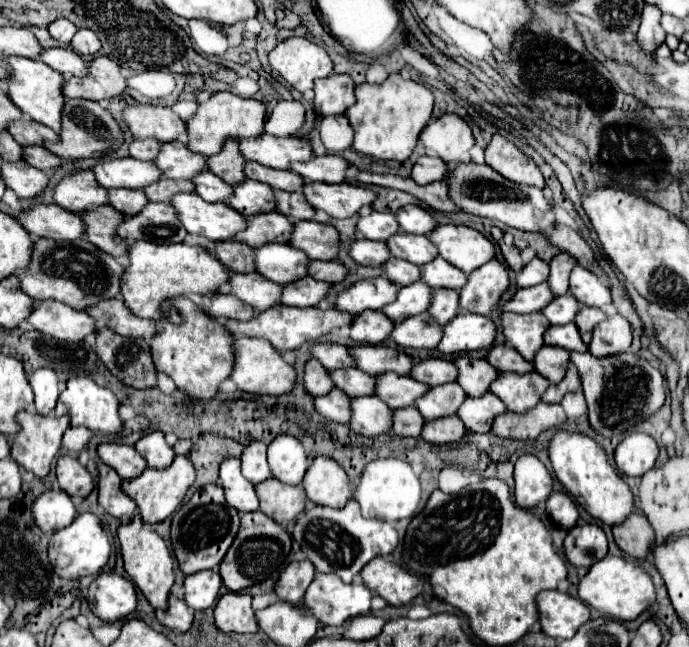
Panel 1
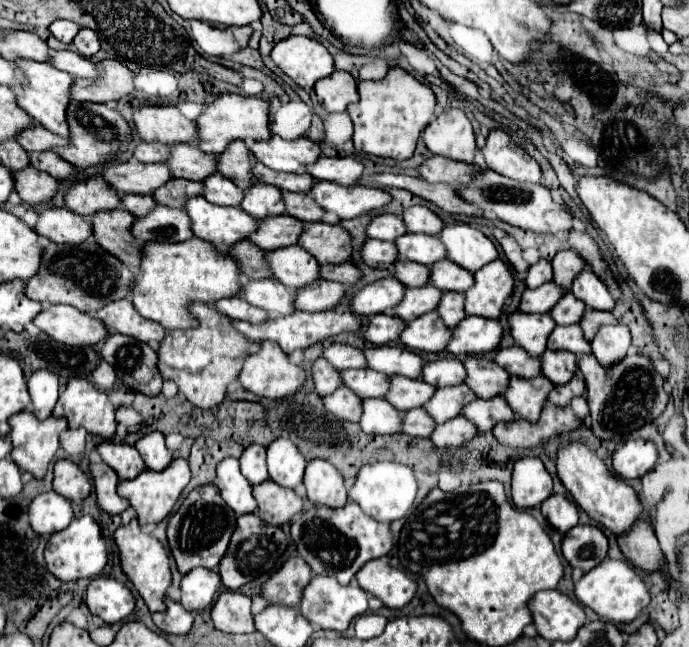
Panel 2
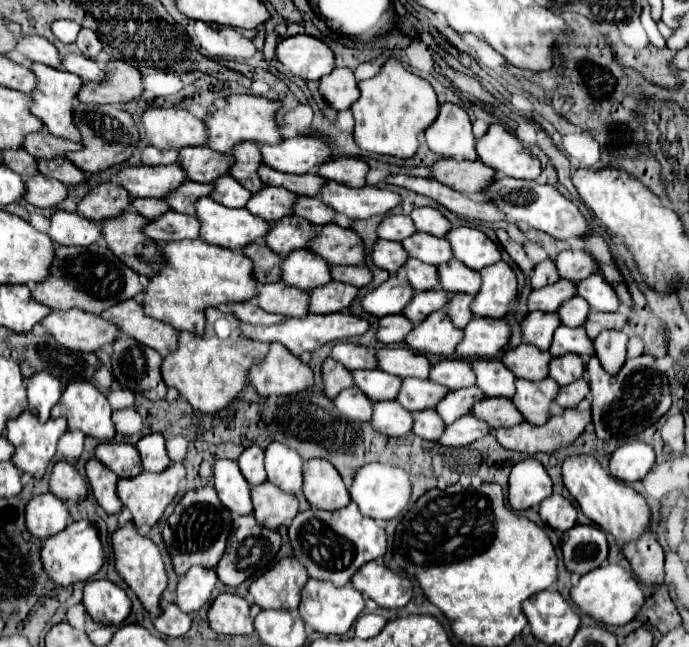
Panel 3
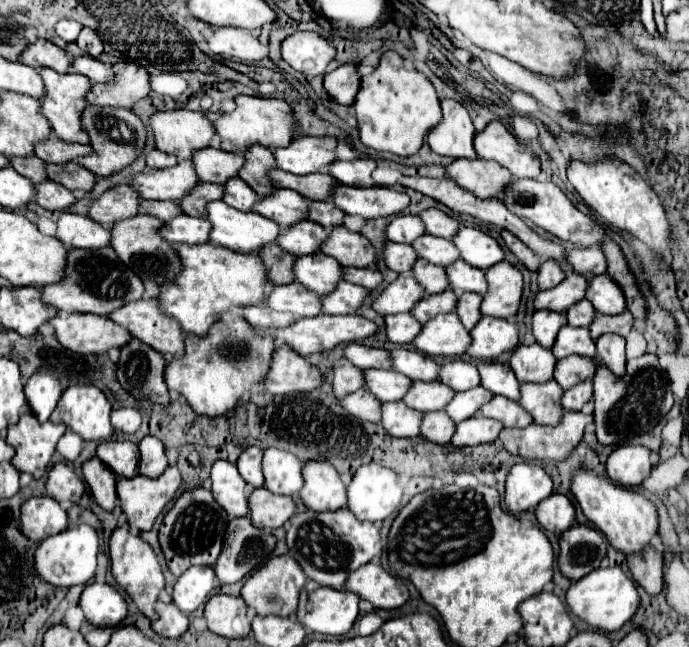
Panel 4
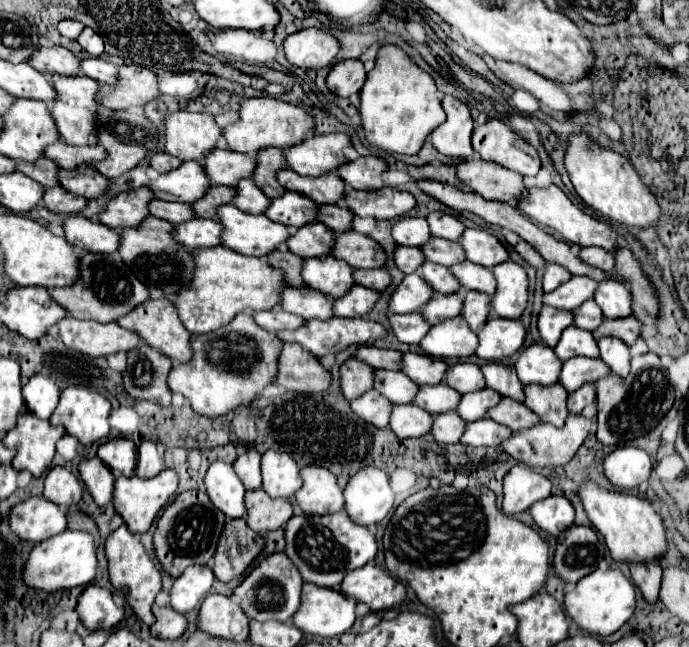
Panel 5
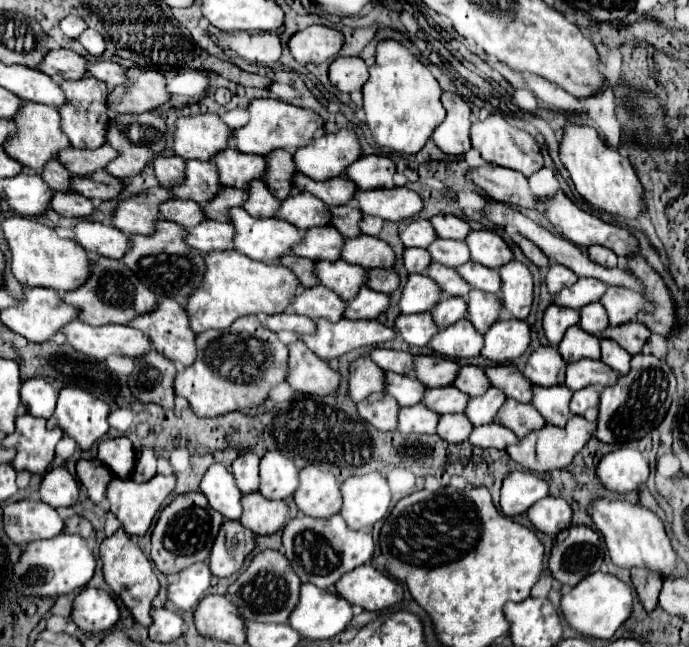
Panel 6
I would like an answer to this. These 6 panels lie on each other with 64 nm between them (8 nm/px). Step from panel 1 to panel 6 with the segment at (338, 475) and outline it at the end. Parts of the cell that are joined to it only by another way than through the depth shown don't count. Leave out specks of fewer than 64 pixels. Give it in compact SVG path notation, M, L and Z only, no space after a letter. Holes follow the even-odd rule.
M306 466L298 474L298 488L294 502L298 510L314 518L328 518L340 510L340 484L330 472Z

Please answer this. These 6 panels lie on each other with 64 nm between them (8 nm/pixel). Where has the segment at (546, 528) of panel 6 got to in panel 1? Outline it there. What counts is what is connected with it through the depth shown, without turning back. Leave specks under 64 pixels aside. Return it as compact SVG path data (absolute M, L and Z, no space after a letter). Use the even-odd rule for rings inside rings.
M552 492L546 500L546 514L562 530L570 530L578 522L578 508L566 492Z

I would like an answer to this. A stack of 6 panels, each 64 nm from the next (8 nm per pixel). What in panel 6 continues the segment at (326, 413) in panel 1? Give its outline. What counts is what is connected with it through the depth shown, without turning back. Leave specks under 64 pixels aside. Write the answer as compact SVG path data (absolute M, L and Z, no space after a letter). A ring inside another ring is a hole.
M386 392L368 396L368 400L358 404L360 416L378 430L396 430L398 410L400 410L400 404Z

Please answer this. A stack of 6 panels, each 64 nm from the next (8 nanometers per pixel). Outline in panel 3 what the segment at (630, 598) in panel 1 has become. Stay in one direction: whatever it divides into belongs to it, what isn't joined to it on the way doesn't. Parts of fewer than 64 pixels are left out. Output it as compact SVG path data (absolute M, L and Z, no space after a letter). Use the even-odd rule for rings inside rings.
M608 564L594 568L592 572L584 574L576 586L570 590L572 602L580 608L582 614L590 616L592 620L604 624L604 626L624 626L628 624L644 604L644 592L640 588L640 582L636 576L628 570L624 570L620 564Z

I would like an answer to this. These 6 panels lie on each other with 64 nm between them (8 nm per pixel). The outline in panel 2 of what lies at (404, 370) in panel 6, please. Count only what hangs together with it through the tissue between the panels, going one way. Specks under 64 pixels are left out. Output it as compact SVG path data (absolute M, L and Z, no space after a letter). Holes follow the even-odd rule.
M330 344L324 348L322 354L336 370L348 370L348 368L366 368L366 356L362 348L354 348L348 344Z

